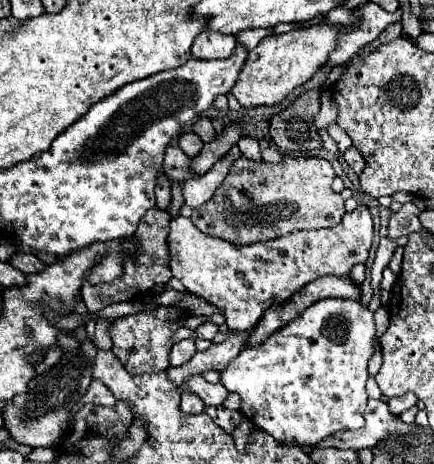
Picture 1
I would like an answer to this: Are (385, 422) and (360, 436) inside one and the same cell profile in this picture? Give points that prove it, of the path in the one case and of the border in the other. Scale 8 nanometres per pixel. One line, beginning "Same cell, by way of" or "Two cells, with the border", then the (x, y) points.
Same cell, by way of (385, 423)

